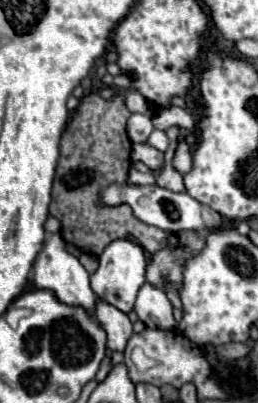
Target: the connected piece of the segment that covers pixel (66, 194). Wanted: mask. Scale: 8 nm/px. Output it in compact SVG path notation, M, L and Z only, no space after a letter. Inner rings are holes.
M87 93L71 115L61 137L61 157L53 179L53 203L49 213L59 219L61 237L93 257L99 257L111 241L125 237L127 233L135 235L147 253L155 253L167 245L167 233L155 229L153 225L143 225L143 221L139 221L127 205L119 205L119 209L99 205L99 193L103 187L127 181L131 167L131 141L127 137L125 145L123 135L127 135L125 125L129 115L131 113L125 107L125 97L121 93L117 93L111 101L103 101L99 93Z

